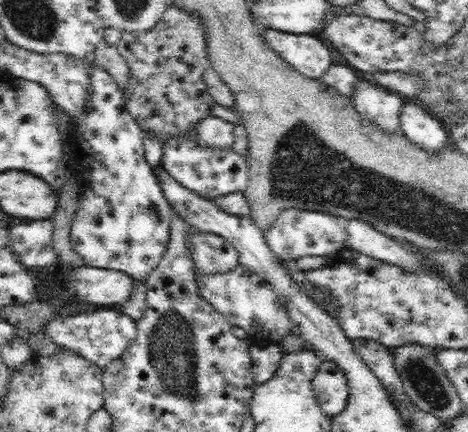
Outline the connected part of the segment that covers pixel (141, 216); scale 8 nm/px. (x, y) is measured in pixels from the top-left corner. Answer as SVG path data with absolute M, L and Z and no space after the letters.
M94 59L91 62L90 76L90 98L88 106L85 108L84 114L81 114L78 118L72 121L71 133L67 135L65 142L68 148L71 148L74 152L73 161L76 164L76 173L78 183L80 184L80 196L78 199L78 209L76 210L75 219L73 220L70 229L70 242L81 257L83 257L83 263L85 266L100 267L104 270L119 270L128 273L134 280L146 280L150 271L153 271L161 261L167 244L170 240L170 223L171 223L171 207L164 196L163 190L159 185L156 178L154 167L150 166L150 163L145 159L144 138L145 132L139 127L136 119L127 111L125 102L123 99L123 91L119 89L117 82L113 79L105 69L97 67L94 63Z

